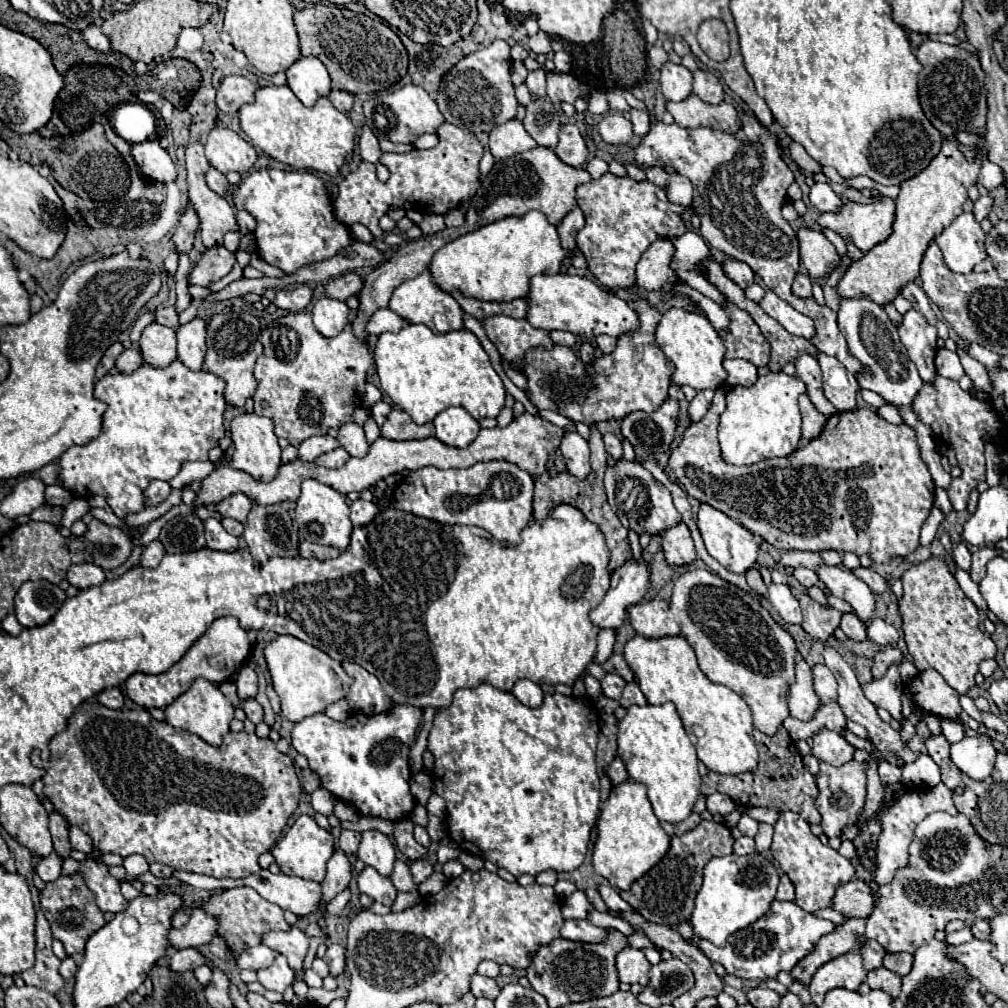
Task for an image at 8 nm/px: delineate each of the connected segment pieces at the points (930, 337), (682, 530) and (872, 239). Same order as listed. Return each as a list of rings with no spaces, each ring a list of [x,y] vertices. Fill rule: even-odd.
[[[910,309],[904,315],[902,325],[898,327],[900,341],[908,351],[908,357],[916,363],[920,377],[926,383],[936,381],[936,367],[934,367],[934,355],[936,355],[936,327],[928,323],[928,319],[918,313],[916,309]]]
[[[684,521],[676,523],[674,527],[668,527],[662,533],[662,549],[668,565],[686,565],[696,559],[694,541]]]
[[[880,195],[880,197],[874,197],[872,203],[854,203],[854,201],[850,201],[838,213],[822,213],[818,217],[818,223],[820,223],[820,227],[828,227],[828,229],[836,231],[842,237],[850,237],[862,253],[868,253],[874,245],[884,243],[892,235],[894,219],[896,219],[894,199]]]

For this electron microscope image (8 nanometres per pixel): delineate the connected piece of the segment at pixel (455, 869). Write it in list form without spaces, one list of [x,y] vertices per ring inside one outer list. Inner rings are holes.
[[[457,859],[450,860],[443,865],[443,873],[449,879],[459,877],[464,871],[464,866]]]

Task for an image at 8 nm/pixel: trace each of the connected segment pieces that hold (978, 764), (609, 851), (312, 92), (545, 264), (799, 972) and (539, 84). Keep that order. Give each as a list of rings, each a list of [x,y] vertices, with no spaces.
[[[990,735],[964,737],[962,741],[952,743],[950,757],[962,773],[966,773],[968,777],[972,777],[976,781],[982,781],[994,769],[996,749],[992,747]]]
[[[626,779],[618,785],[614,785],[610,791],[610,797],[602,803],[602,811],[598,817],[598,837],[594,843],[594,857],[592,857],[596,873],[600,873],[604,879],[608,879],[610,885],[614,885],[618,889],[628,889],[650,867],[654,867],[654,863],[658,863],[662,859],[662,855],[668,851],[668,847],[670,847],[670,837],[660,827],[660,821],[656,819],[656,815],[652,811],[652,805],[646,797],[646,787],[632,779]]]
[[[300,57],[288,71],[288,87],[306,105],[312,107],[318,97],[326,97],[332,89],[330,75],[318,57]]]
[[[528,211],[522,217],[504,217],[466,233],[442,249],[430,261],[434,283],[444,289],[460,289],[468,297],[482,301],[512,301],[524,297],[532,275],[556,275],[564,259],[576,255],[574,249],[564,249],[558,229],[540,211]]]
[[[866,917],[864,919],[846,919],[842,925],[838,925],[832,933],[824,935],[814,951],[810,951],[802,961],[796,963],[796,967],[790,971],[792,977],[804,985],[810,983],[814,971],[828,963],[830,959],[844,955],[848,951],[858,949],[860,939],[864,939],[864,927],[866,927]]]
[[[540,67],[526,77],[526,85],[534,97],[546,97],[546,69]]]

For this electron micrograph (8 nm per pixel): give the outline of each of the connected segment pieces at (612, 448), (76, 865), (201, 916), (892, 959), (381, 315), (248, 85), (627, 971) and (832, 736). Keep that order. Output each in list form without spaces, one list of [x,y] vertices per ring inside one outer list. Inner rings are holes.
[[[606,433],[604,435],[604,445],[606,445],[608,455],[612,455],[614,459],[622,457],[622,441],[614,433]]]
[[[66,857],[64,865],[62,865],[62,875],[72,875],[76,871],[80,871],[84,875],[86,885],[96,895],[96,903],[102,911],[118,913],[128,907],[128,901],[120,893],[120,881],[108,873],[106,863],[88,861],[88,859],[76,861],[72,857]]]
[[[194,909],[190,921],[182,929],[170,931],[170,945],[176,949],[186,949],[210,943],[212,935],[216,935],[218,923],[218,917],[206,913],[204,909]]]
[[[886,953],[884,957],[884,967],[898,973],[898,975],[906,975],[912,969],[912,955],[910,953]]]
[[[378,309],[372,317],[370,317],[370,321],[368,321],[368,325],[366,325],[366,329],[368,329],[368,333],[370,335],[380,335],[380,333],[384,333],[384,331],[390,331],[390,333],[398,333],[402,327],[406,327],[406,325],[410,325],[406,319],[402,319],[398,313],[394,313],[392,309]]]
[[[228,75],[222,79],[216,95],[216,105],[224,113],[236,113],[244,103],[254,101],[256,85],[242,75]]]
[[[626,947],[618,953],[616,959],[616,967],[618,967],[618,975],[622,983],[640,983],[640,985],[648,985],[650,981],[650,963],[644,957],[642,949],[634,949],[634,947]]]
[[[820,729],[814,737],[812,737],[814,745],[812,745],[812,755],[820,761],[826,761],[830,765],[842,765],[846,761],[852,759],[854,755],[854,747],[836,731],[830,729]]]

